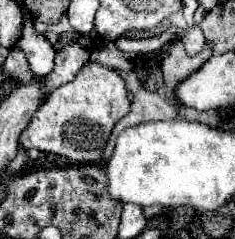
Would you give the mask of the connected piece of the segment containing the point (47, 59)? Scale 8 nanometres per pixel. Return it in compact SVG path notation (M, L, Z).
M29 19L23 21L23 35L21 35L17 47L25 51L29 67L35 77L43 77L53 71L55 49L43 35L35 33L33 21L29 21Z

